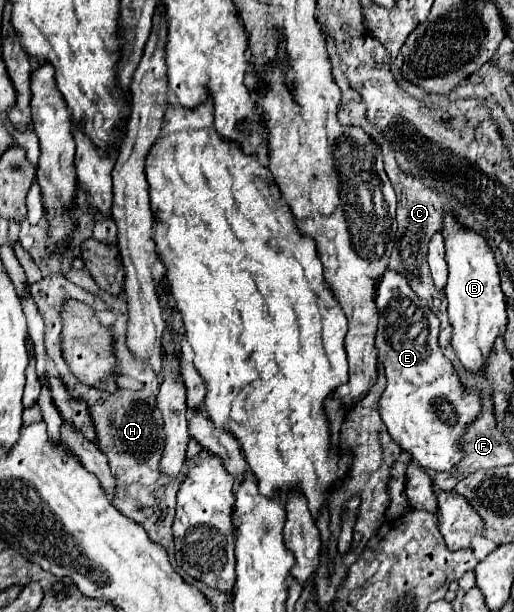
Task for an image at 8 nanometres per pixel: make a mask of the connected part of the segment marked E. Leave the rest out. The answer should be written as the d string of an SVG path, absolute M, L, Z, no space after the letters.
M387 270L379 282L379 300L375 300L379 308L379 328L375 338L377 360L385 368L387 388L379 400L381 418L391 432L391 438L411 454L413 462L431 470L451 470L461 460L459 440L465 432L465 426L481 412L479 392L467 392L461 388L461 382L451 366L451 362L441 354L437 336L439 336L439 318L423 304L419 296L411 290L405 276L395 270Z

